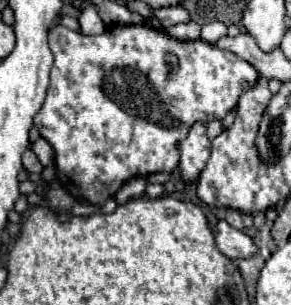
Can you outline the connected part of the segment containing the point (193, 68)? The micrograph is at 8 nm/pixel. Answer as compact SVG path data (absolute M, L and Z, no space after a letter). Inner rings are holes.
M54 25L50 29L50 33L48 33L48 43L50 43L50 49L54 53L54 67L52 67L52 73L50 73L48 95L46 95L46 101L44 101L42 109L36 113L34 127L40 131L42 139L46 139L52 145L52 149L54 149L54 167L56 167L56 179L58 179L58 183L72 197L76 197L78 201L84 201L84 203L88 203L88 205L92 205L96 209L100 209L110 197L114 197L116 191L126 181L130 181L132 177L146 177L146 175L152 175L152 173L172 173L178 167L178 161L180 161L180 143L188 135L188 129L196 121L210 123L216 117L222 119L232 107L236 107L238 97L242 95L242 91L248 89L250 85L254 85L256 79L258 79L258 71L250 63L244 63L242 59L238 59L236 55L232 55L228 51L220 51L214 45L204 43L202 39L196 39L196 41L178 41L178 39L168 37L164 31L156 31L156 29L148 27L148 25L114 25L114 27L108 27L104 33L94 35L94 37L70 31L64 25ZM166 51L178 55L178 59L180 59L180 65L178 65L178 69L172 75L168 75L168 67L164 63L164 53Z

